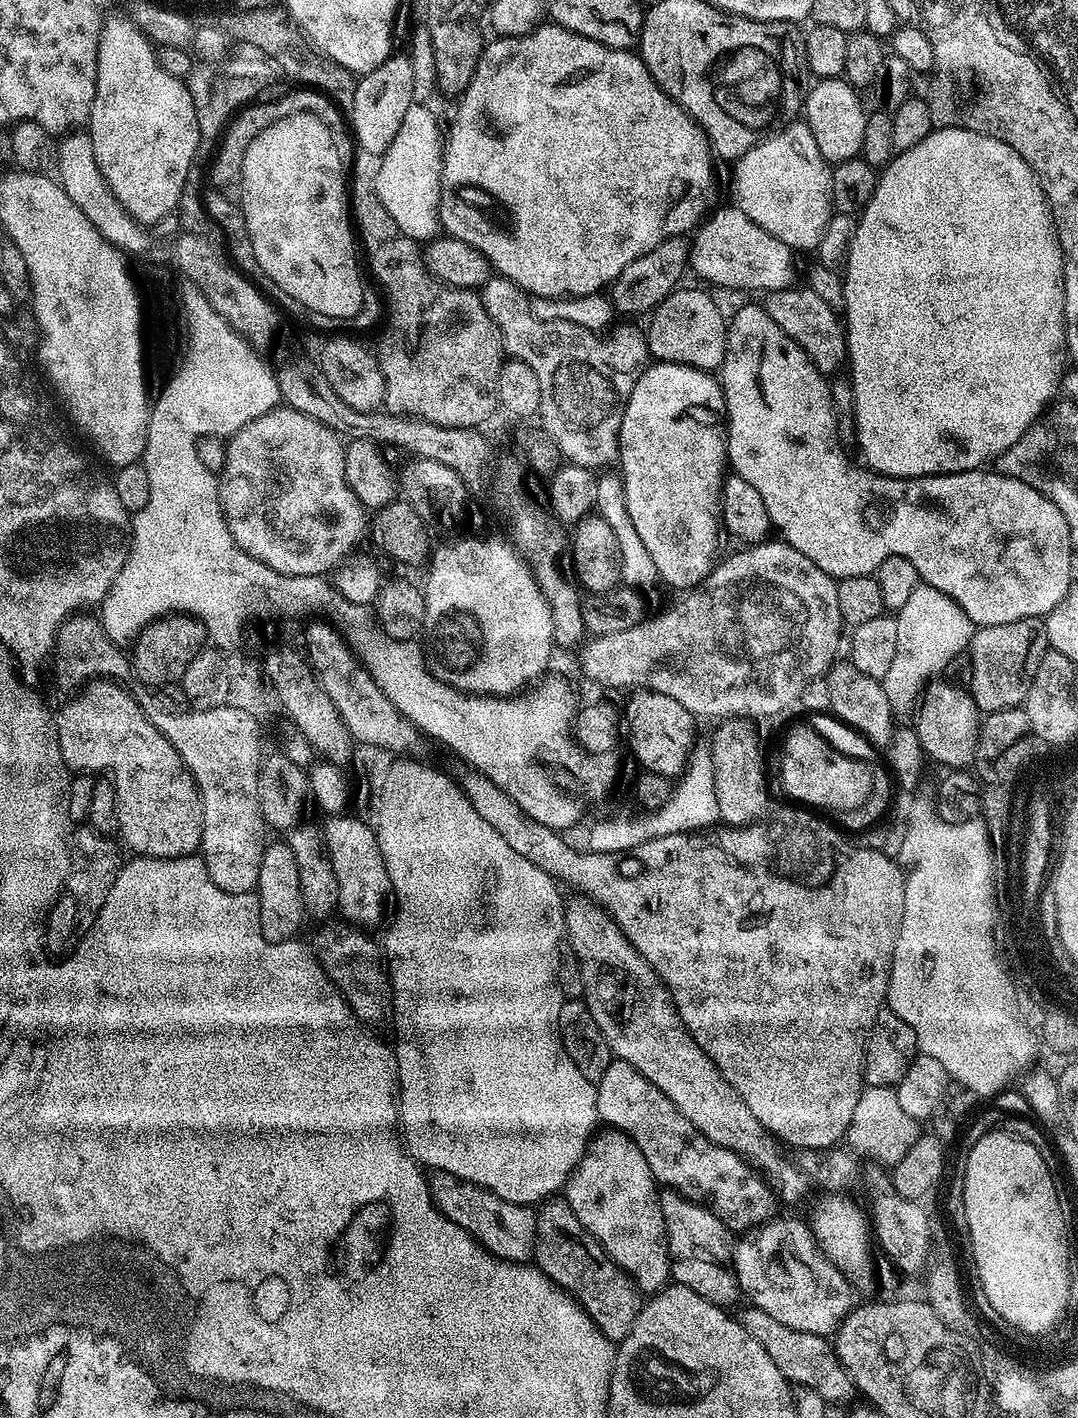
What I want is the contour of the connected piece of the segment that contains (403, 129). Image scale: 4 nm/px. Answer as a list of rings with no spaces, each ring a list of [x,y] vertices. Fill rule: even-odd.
[[[414,102],[394,134],[394,142],[382,153],[375,191],[387,213],[397,223],[399,235],[427,242],[441,231],[440,175],[444,161],[442,128],[436,116],[421,102]]]

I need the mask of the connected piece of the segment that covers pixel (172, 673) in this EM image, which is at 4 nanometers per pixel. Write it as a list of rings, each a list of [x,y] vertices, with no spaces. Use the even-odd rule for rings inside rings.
[[[182,612],[159,616],[137,634],[131,645],[130,663],[135,679],[155,686],[180,682],[191,660],[206,648],[207,640],[208,631],[204,629],[204,621]]]

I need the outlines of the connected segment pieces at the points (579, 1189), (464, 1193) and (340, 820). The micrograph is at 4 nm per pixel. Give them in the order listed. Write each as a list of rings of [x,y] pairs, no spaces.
[[[604,1130],[593,1135],[588,1151],[580,1159],[579,1166],[572,1173],[566,1185],[566,1203],[582,1226],[602,1246],[602,1250],[632,1279],[637,1289],[644,1294],[655,1294],[669,1283],[672,1275],[672,1260],[668,1256],[668,1235],[666,1222],[662,1222],[660,1192],[650,1170],[650,1162],[642,1150],[625,1132]]]
[[[436,1172],[431,1177],[430,1187],[436,1209],[450,1218],[450,1222],[469,1232],[485,1252],[510,1264],[527,1264],[533,1259],[536,1250],[535,1207],[506,1202],[477,1184],[466,1184],[445,1172]]]
[[[351,814],[329,815],[322,824],[322,839],[324,842],[324,851],[328,853],[328,860],[334,866],[334,878],[338,882],[338,898],[336,906],[345,921],[354,925],[359,925],[364,930],[372,930],[375,924],[383,925],[386,920],[386,912],[384,916],[384,907],[389,907],[389,893],[392,890],[392,883],[386,874],[386,862],[382,858],[382,850],[378,846],[378,838],[376,837],[375,827],[368,826],[364,828],[364,824],[360,820],[355,820]]]

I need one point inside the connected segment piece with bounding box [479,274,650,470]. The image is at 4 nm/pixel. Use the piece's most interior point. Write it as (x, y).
(586, 382)

